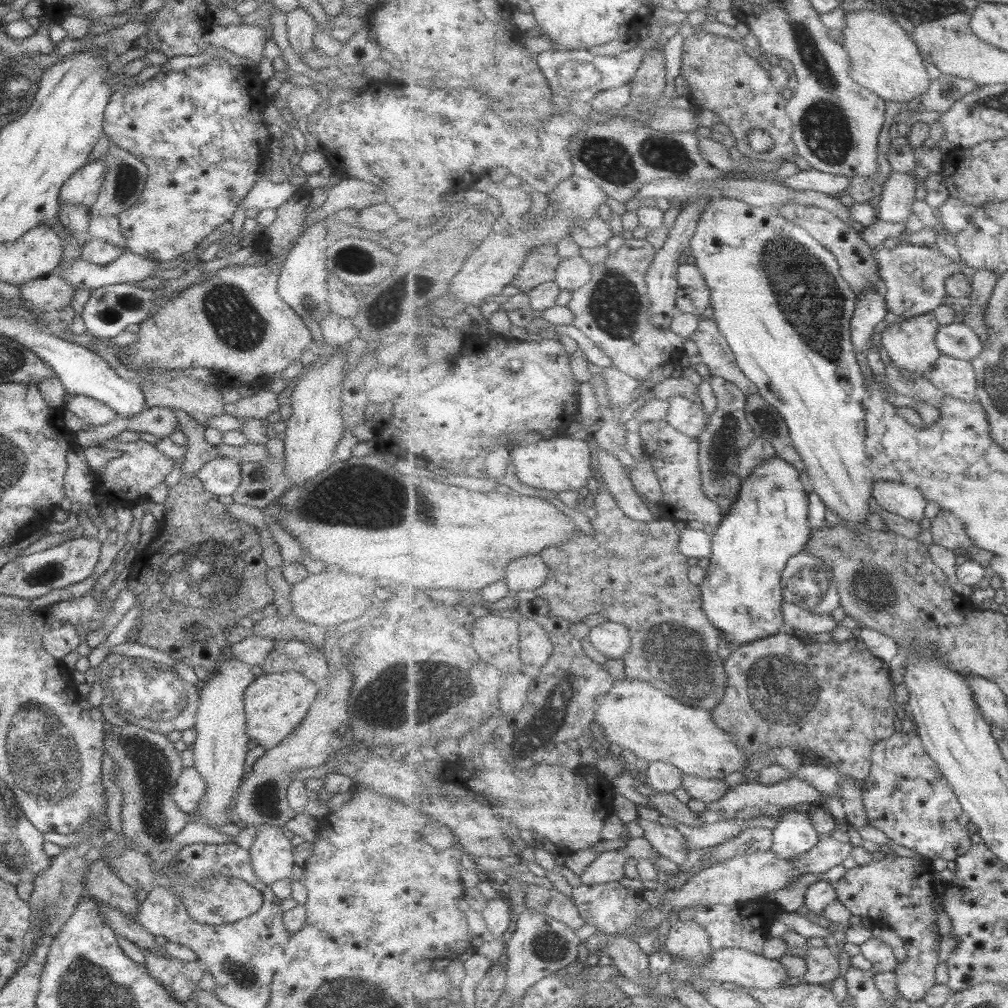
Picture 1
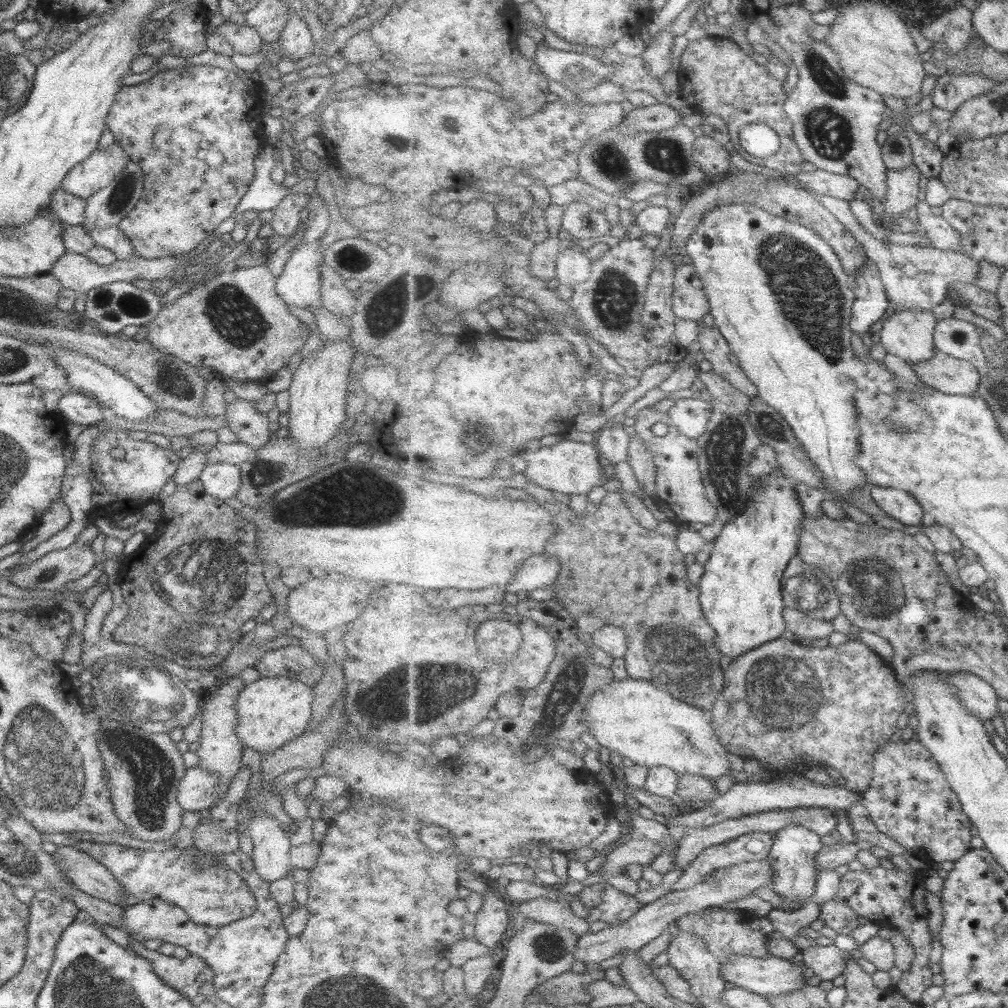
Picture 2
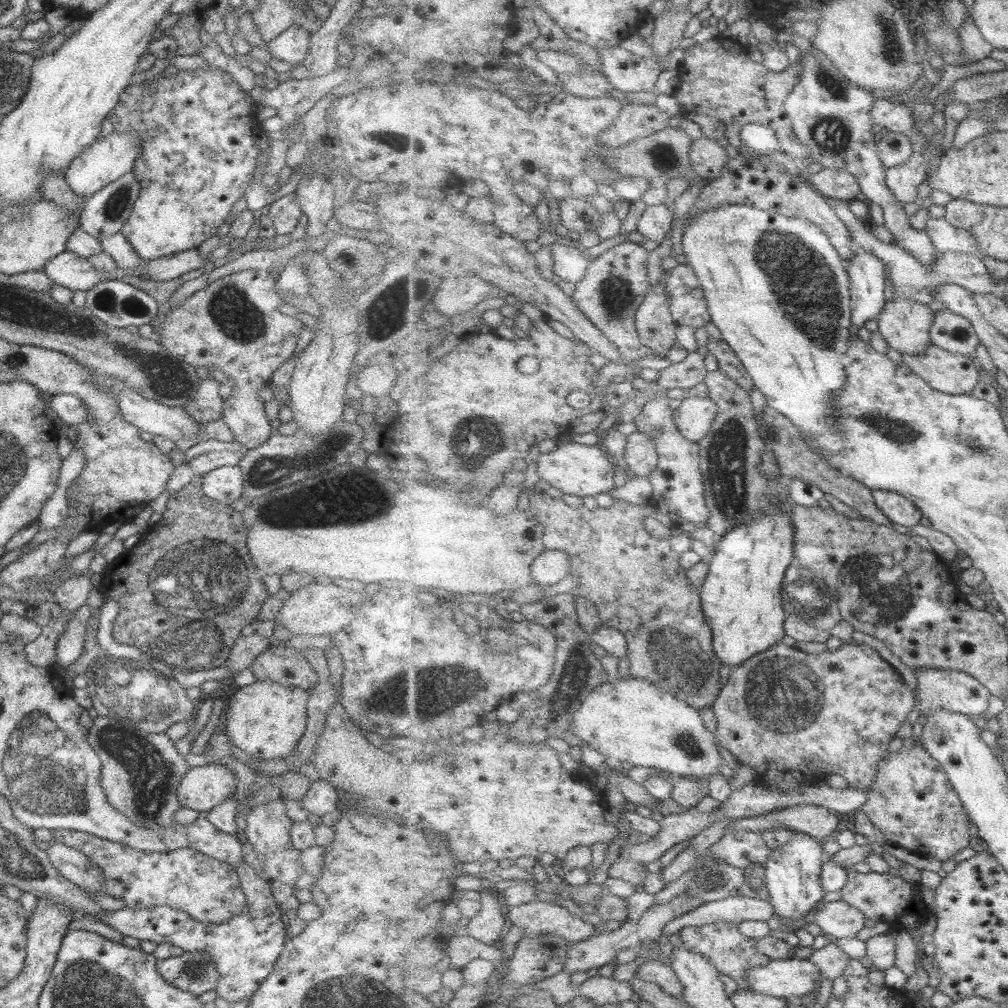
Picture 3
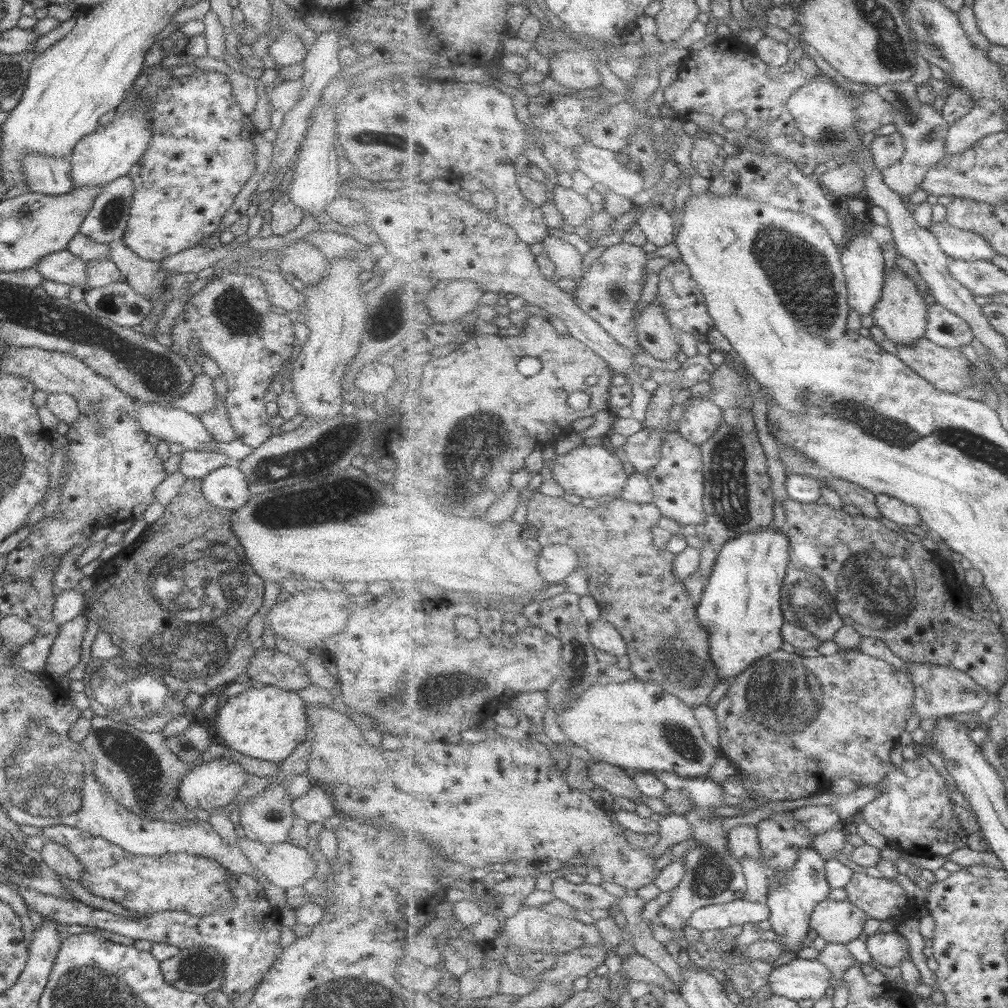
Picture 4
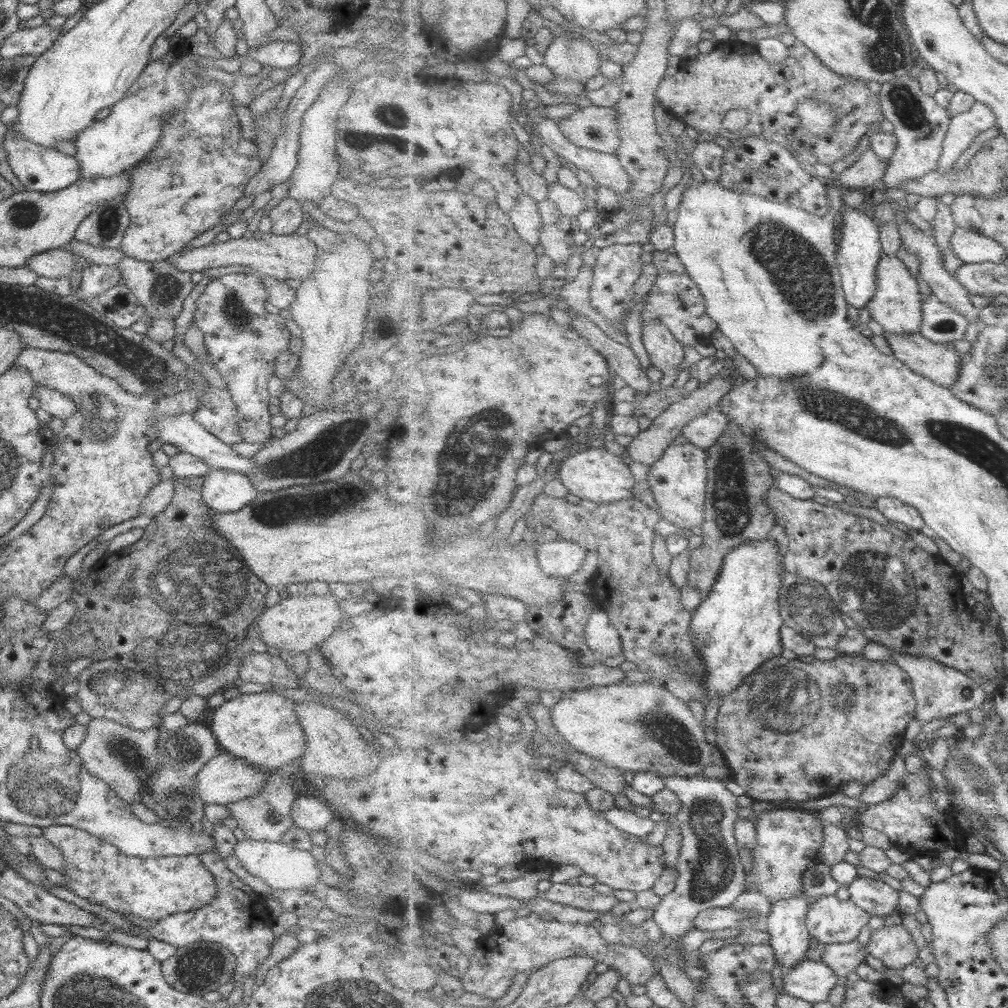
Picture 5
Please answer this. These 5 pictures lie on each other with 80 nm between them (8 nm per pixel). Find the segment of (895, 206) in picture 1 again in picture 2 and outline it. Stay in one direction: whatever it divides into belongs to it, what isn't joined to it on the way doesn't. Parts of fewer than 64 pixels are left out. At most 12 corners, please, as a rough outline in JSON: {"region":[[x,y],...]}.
{"region":[[920,168],[888,169],[885,214],[901,218],[919,203]]}

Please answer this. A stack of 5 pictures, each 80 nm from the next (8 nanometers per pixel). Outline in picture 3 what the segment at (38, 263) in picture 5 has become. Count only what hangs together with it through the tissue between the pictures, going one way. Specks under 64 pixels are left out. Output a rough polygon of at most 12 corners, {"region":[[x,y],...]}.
{"region":[[64,251],[42,271],[51,282],[87,292],[105,274]]}

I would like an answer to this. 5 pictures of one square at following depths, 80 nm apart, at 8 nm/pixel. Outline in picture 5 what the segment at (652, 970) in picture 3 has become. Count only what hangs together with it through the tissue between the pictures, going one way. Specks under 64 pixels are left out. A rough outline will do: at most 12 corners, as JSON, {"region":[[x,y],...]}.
{"region":[[515,917],[480,945],[463,991],[493,1002],[517,974],[565,957],[615,967],[631,988],[657,976],[649,956],[591,925]]}

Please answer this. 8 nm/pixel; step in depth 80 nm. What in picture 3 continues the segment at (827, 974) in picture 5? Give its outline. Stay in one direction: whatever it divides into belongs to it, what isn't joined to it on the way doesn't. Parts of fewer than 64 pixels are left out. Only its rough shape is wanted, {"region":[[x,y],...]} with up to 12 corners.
{"region":[[809,959],[749,967],[751,991],[785,1000],[818,990],[820,968]]}

